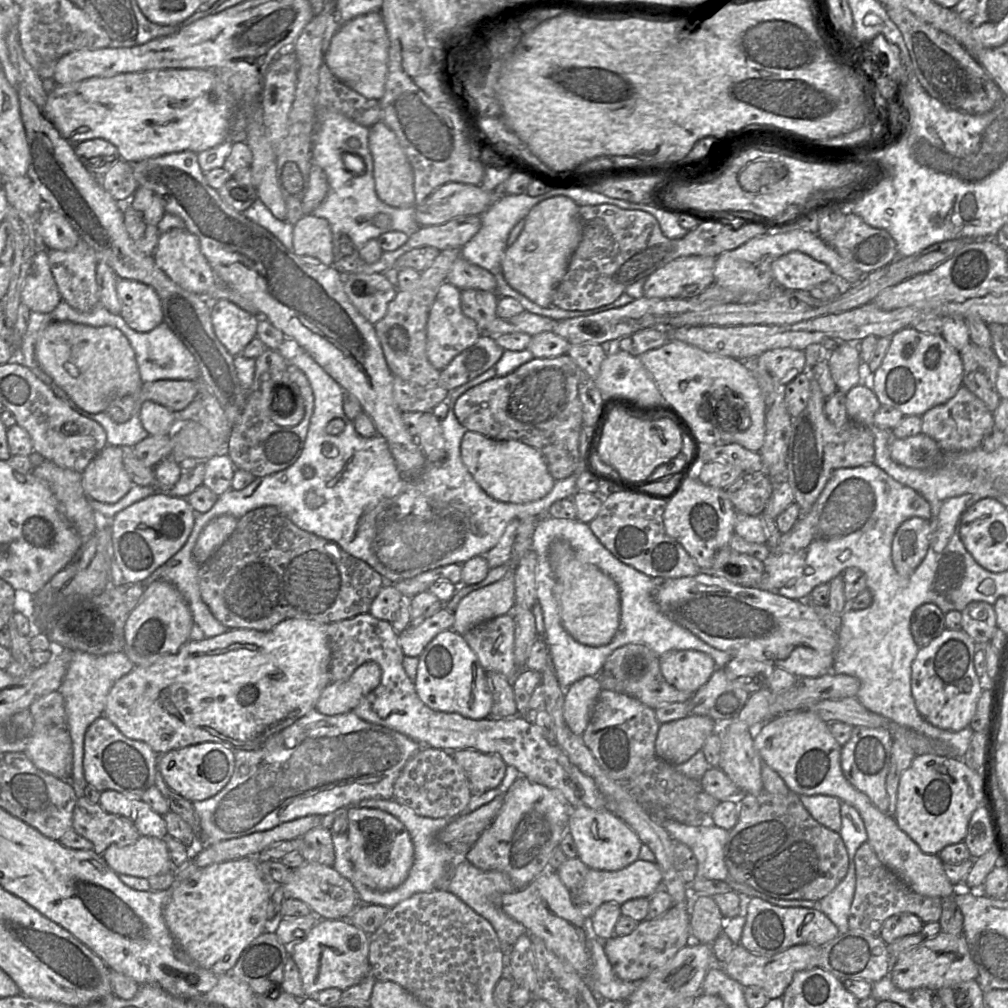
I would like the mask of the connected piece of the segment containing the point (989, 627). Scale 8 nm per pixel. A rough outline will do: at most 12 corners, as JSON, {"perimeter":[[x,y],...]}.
{"perimeter":[[969,603],[962,630],[978,646],[989,643],[997,626],[994,606]]}

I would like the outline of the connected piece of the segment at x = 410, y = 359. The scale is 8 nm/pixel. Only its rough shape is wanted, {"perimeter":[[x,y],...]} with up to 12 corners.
{"perimeter":[[460,249],[440,251],[374,324],[404,412],[449,391],[426,354],[427,321]]}

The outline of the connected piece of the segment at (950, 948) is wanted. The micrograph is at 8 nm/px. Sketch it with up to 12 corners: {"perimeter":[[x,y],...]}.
{"perimeter":[[939,932],[892,962],[900,990],[975,980],[962,934]]}

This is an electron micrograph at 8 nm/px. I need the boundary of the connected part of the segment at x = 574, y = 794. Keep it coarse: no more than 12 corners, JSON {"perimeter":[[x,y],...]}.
{"perimeter":[[390,622],[327,625],[331,682],[366,662],[353,710],[421,746],[498,754],[570,809],[607,809],[594,780],[524,717],[425,705]]}

